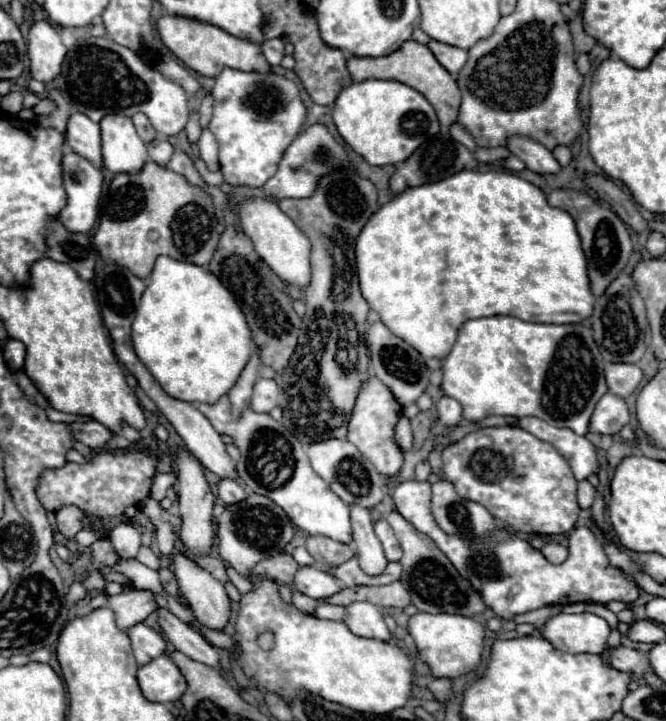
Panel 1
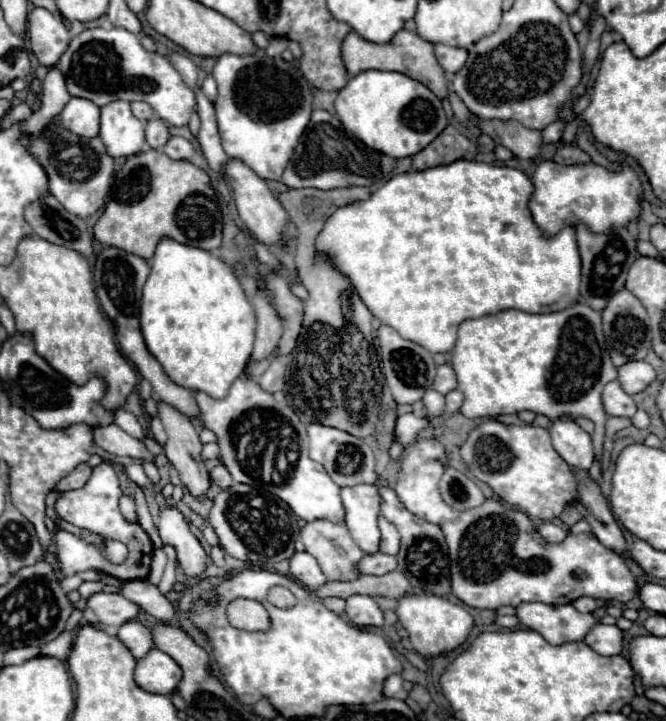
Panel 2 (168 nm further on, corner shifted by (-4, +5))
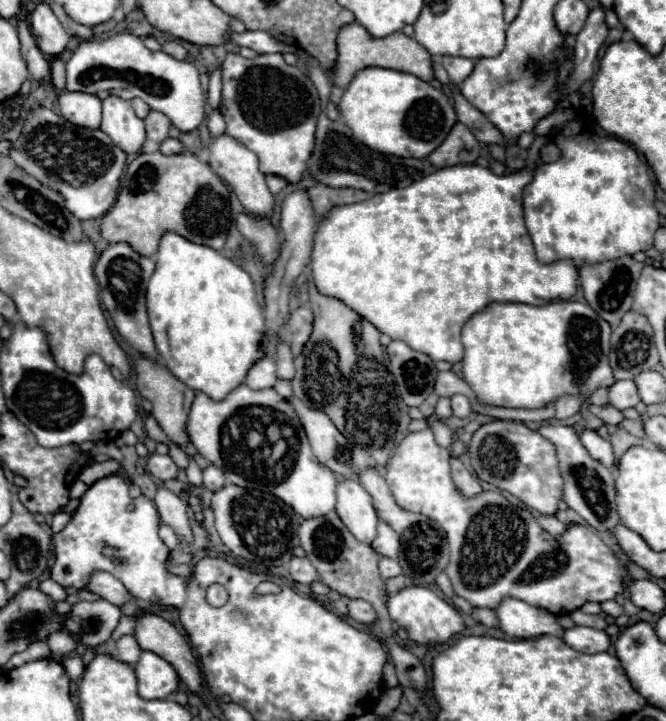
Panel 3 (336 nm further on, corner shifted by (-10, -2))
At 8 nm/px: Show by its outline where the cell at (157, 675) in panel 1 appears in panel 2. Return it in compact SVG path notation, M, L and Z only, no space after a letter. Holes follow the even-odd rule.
M150 649L142 659L138 659L134 681L140 689L148 693L170 695L176 691L180 679L182 669L178 667L178 663L174 663L170 655L158 649Z

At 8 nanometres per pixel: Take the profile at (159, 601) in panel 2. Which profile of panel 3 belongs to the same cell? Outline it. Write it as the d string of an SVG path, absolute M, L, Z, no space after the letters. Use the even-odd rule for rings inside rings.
M104 572L92 576L92 582L88 582L86 588L90 592L96 592L98 596L102 596L104 600L108 600L116 606L124 606L124 604L134 600L134 596L126 590L126 586L120 580L112 578L110 574L104 574Z

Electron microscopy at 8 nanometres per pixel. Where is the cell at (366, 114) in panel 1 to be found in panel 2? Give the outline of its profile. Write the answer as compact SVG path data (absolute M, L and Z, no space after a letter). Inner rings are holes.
M362 71L338 91L334 109L346 131L362 139L370 149L394 159L410 157L432 143L448 125L442 101L420 81L396 71Z

